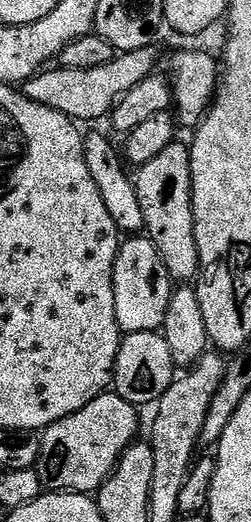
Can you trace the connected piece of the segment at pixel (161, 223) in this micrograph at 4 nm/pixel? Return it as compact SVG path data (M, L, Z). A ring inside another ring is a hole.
M173 142L153 158L153 162L145 162L134 177L137 199L141 202L141 210L145 214L145 232L157 246L157 254L161 254L161 262L169 270L172 281L191 282L199 275L199 255L197 254L197 234L193 222L193 206L191 205L191 150L186 143Z

